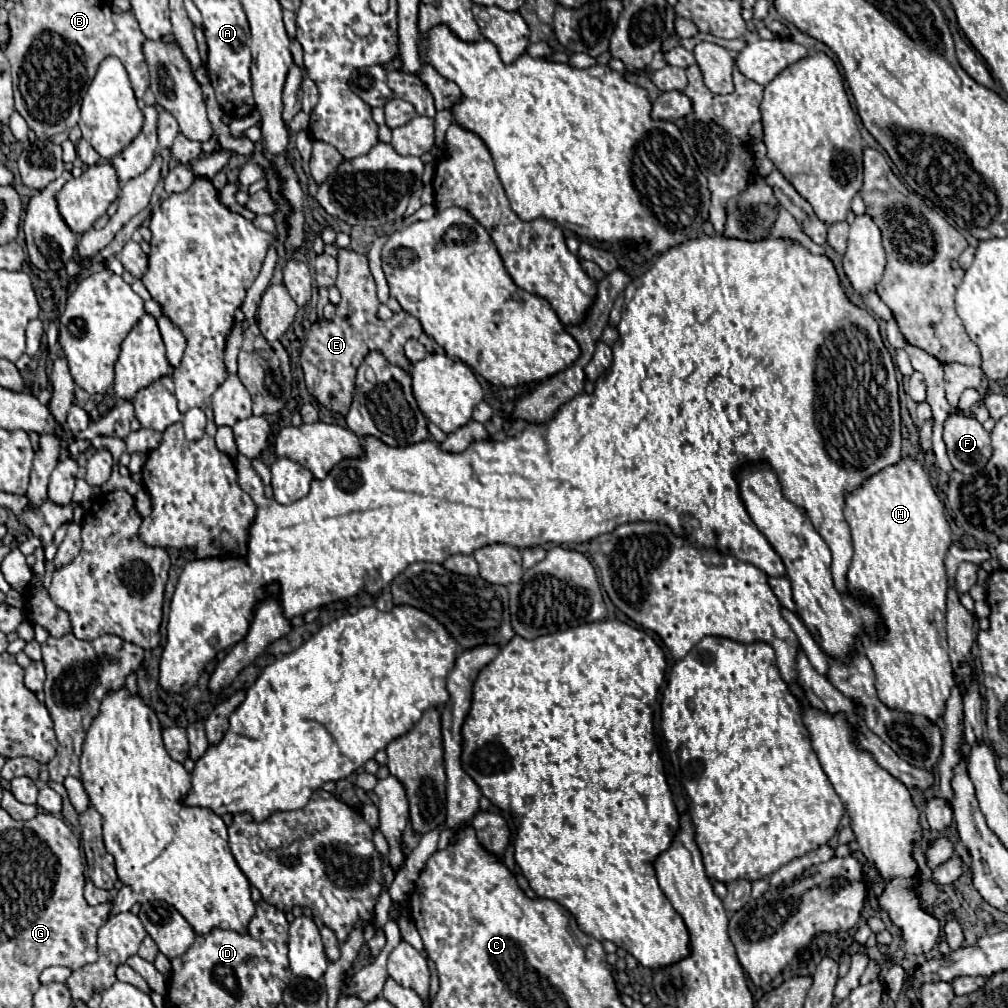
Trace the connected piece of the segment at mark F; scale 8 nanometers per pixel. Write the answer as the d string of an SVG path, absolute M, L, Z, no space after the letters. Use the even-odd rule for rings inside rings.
M949 415L945 421L943 441L951 465L963 475L979 473L991 457L989 433L975 417Z

